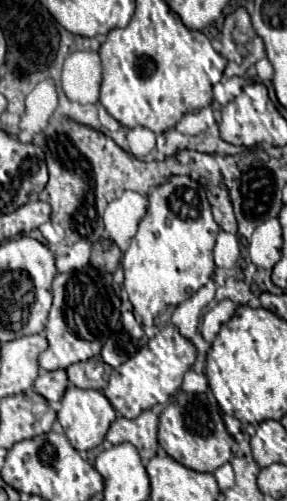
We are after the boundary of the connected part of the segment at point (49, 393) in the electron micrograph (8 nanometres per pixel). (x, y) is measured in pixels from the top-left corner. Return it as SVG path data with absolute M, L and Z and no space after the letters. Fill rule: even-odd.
M40 370L40 376L34 382L34 390L42 394L50 404L60 402L66 388L68 388L68 376L64 370L54 370L54 372Z

